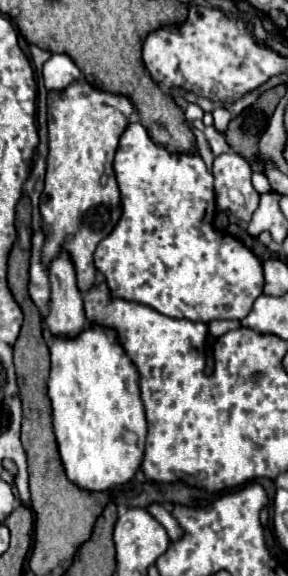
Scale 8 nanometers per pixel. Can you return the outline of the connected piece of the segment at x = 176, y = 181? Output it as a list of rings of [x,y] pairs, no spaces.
[[[134,118],[120,138],[114,172],[122,194],[124,214],[116,230],[100,242],[94,252],[94,264],[104,274],[114,296],[134,300],[158,310],[170,318],[186,318],[192,322],[240,320],[262,294],[264,270],[260,258],[238,238],[214,228],[214,192],[212,174],[200,154],[172,154],[164,146],[154,144],[146,128]]]

